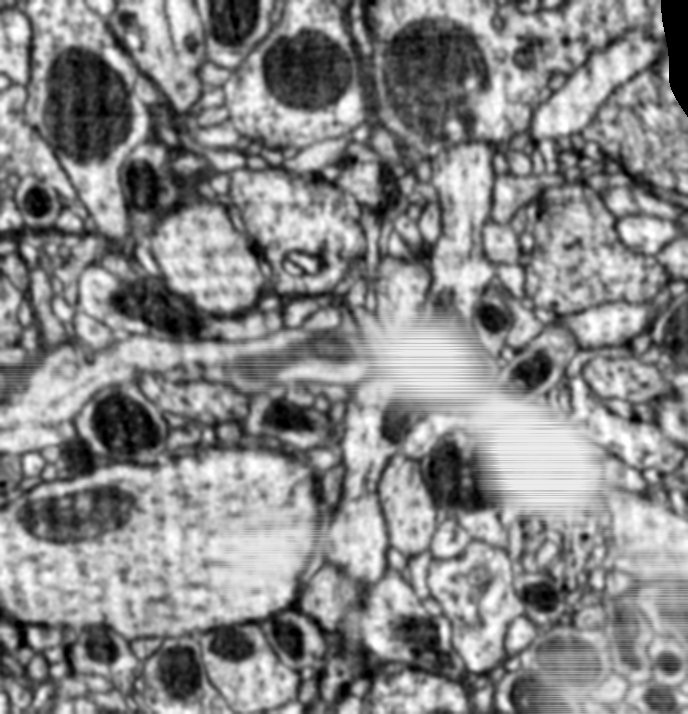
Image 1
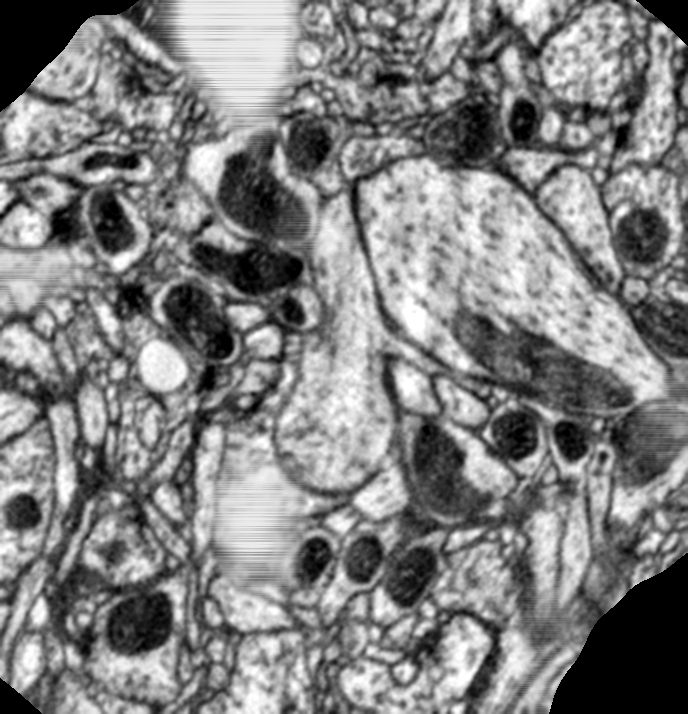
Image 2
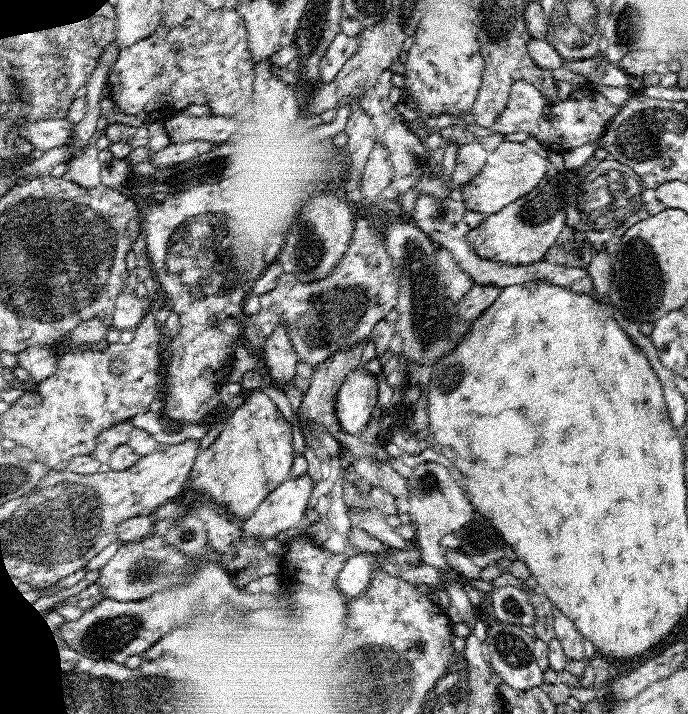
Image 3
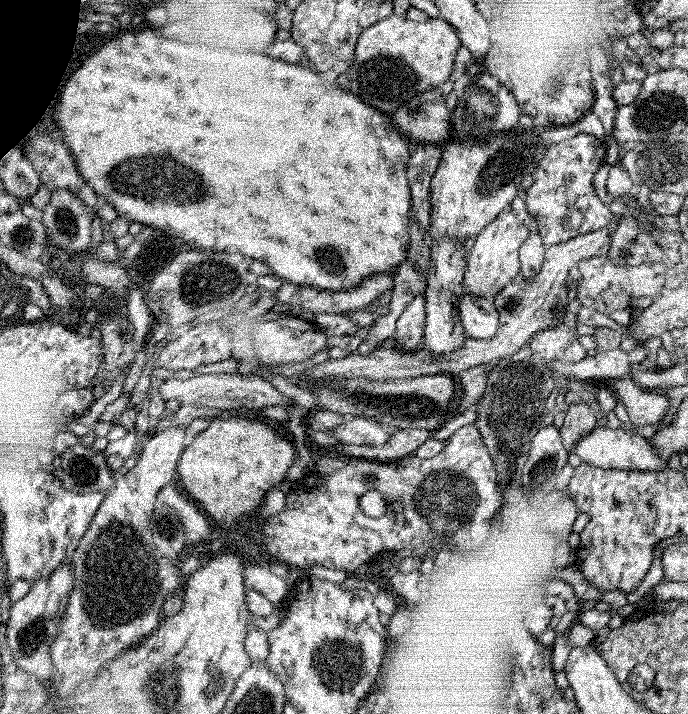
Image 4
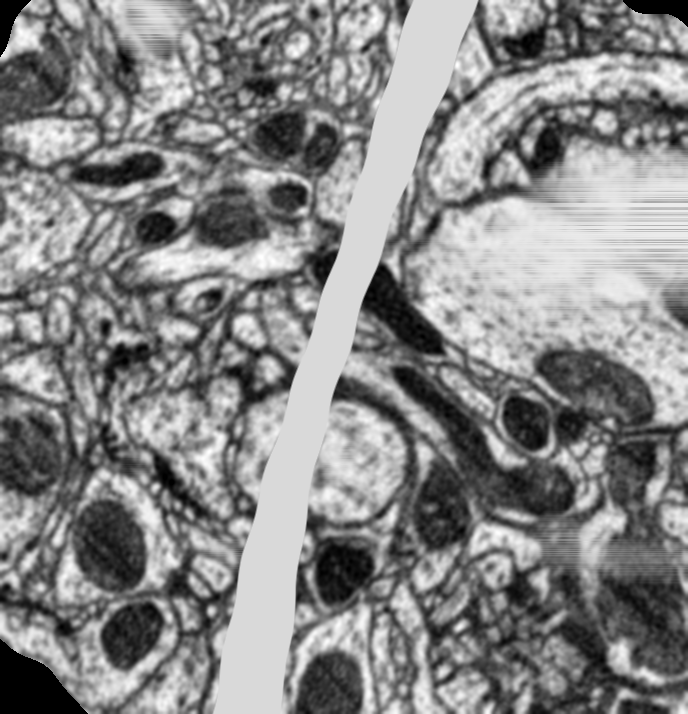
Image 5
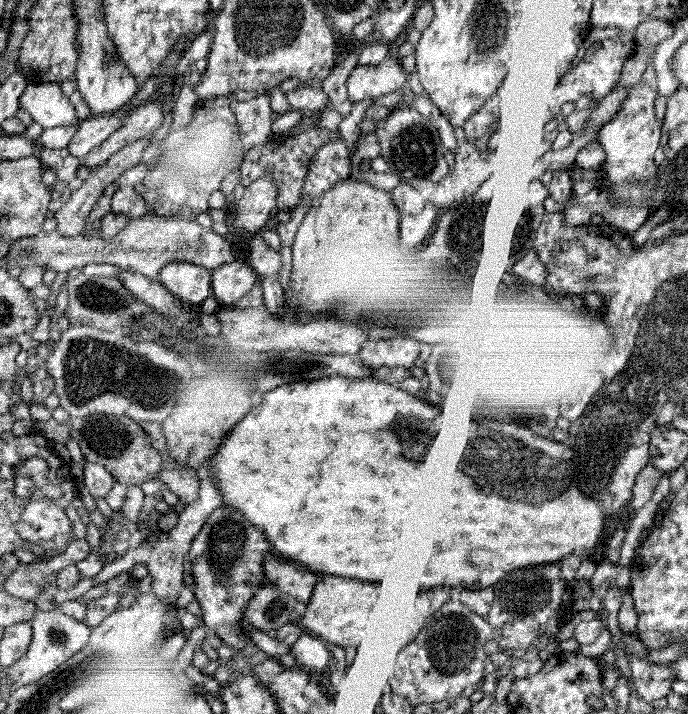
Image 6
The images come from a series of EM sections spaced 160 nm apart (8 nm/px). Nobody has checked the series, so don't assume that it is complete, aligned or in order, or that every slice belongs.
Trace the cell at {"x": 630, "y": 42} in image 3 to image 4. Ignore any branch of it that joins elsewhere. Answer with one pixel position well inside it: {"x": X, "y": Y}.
{"x": 668, "y": 100}

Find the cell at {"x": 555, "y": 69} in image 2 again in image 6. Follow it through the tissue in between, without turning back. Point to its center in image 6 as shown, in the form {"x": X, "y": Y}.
{"x": 253, "y": 712}

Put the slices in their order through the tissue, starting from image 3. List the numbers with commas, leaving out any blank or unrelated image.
3, 4, 1, 5, 6, 2

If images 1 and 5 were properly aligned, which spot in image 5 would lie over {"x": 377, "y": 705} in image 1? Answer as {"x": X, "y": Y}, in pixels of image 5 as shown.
{"x": 531, "y": 46}

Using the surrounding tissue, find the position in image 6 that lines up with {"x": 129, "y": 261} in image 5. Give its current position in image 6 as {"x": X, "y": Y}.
{"x": 90, "y": 255}

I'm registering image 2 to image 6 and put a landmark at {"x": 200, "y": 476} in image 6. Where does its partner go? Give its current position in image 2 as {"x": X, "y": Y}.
{"x": 386, "y": 171}

